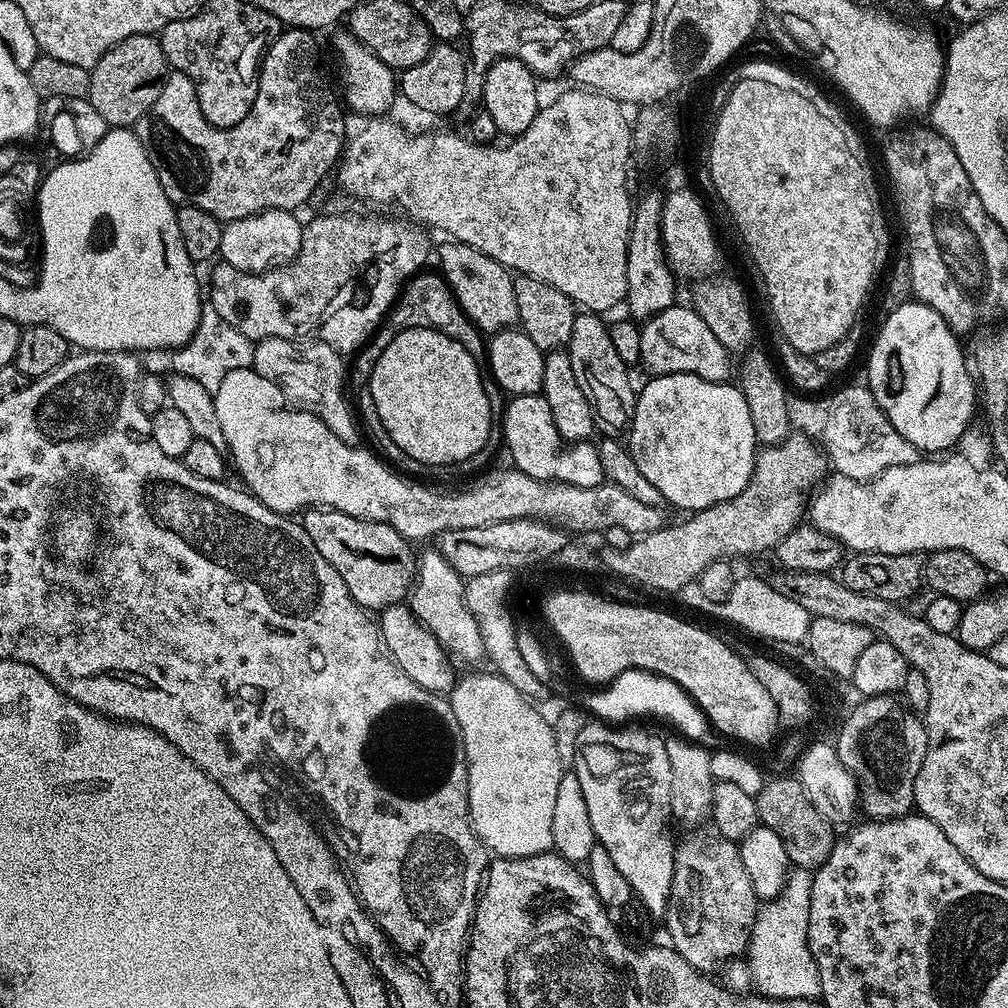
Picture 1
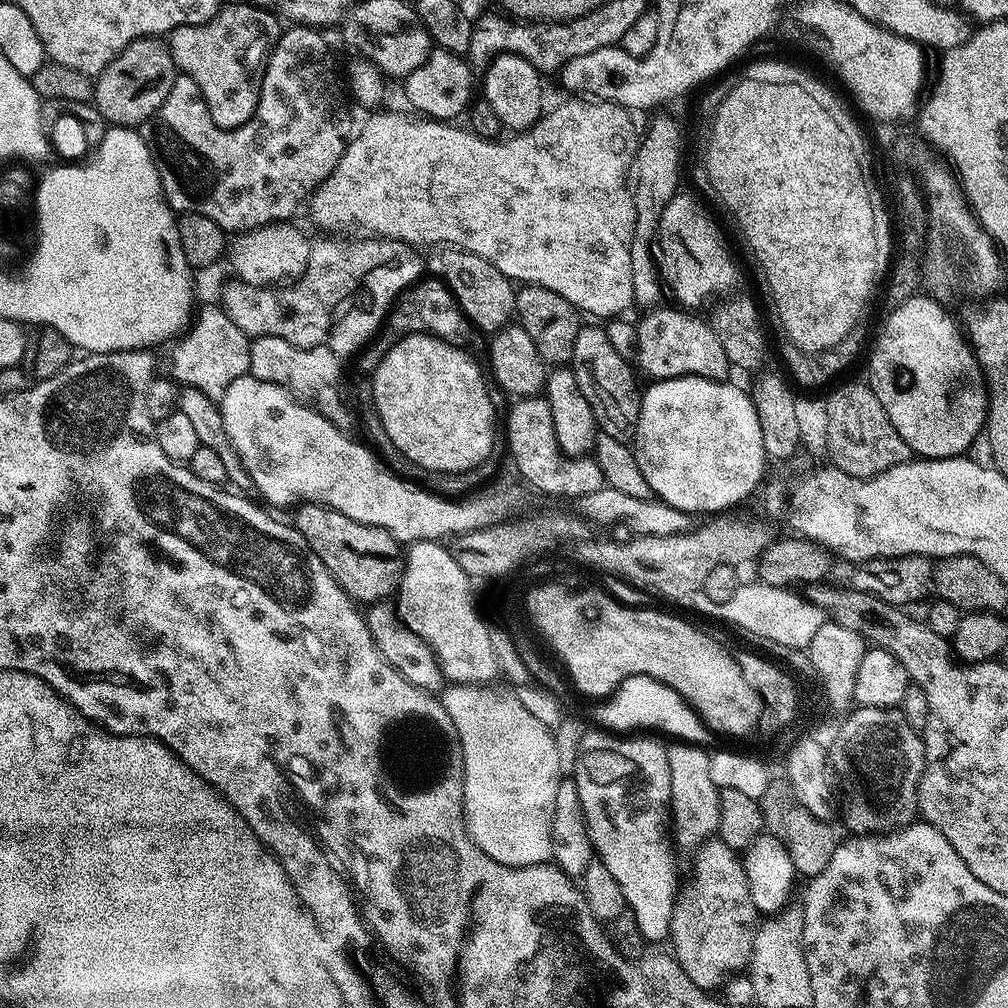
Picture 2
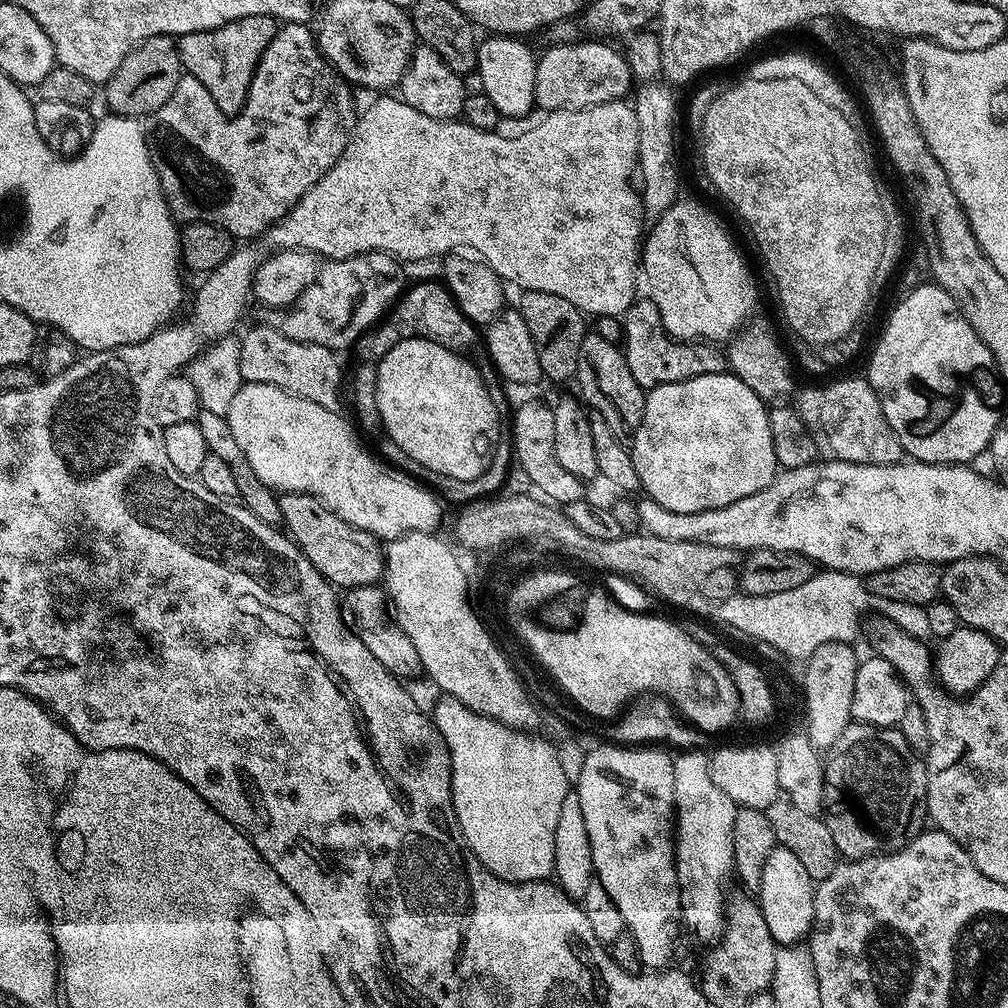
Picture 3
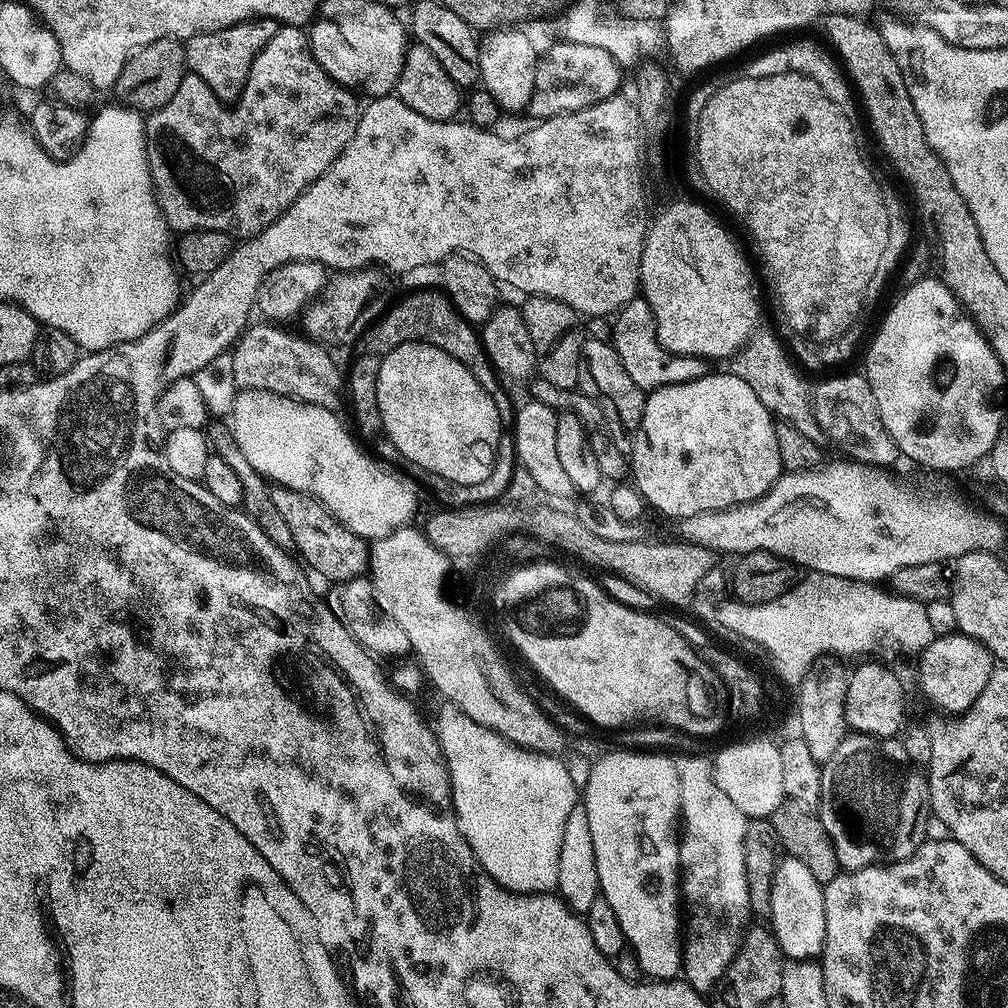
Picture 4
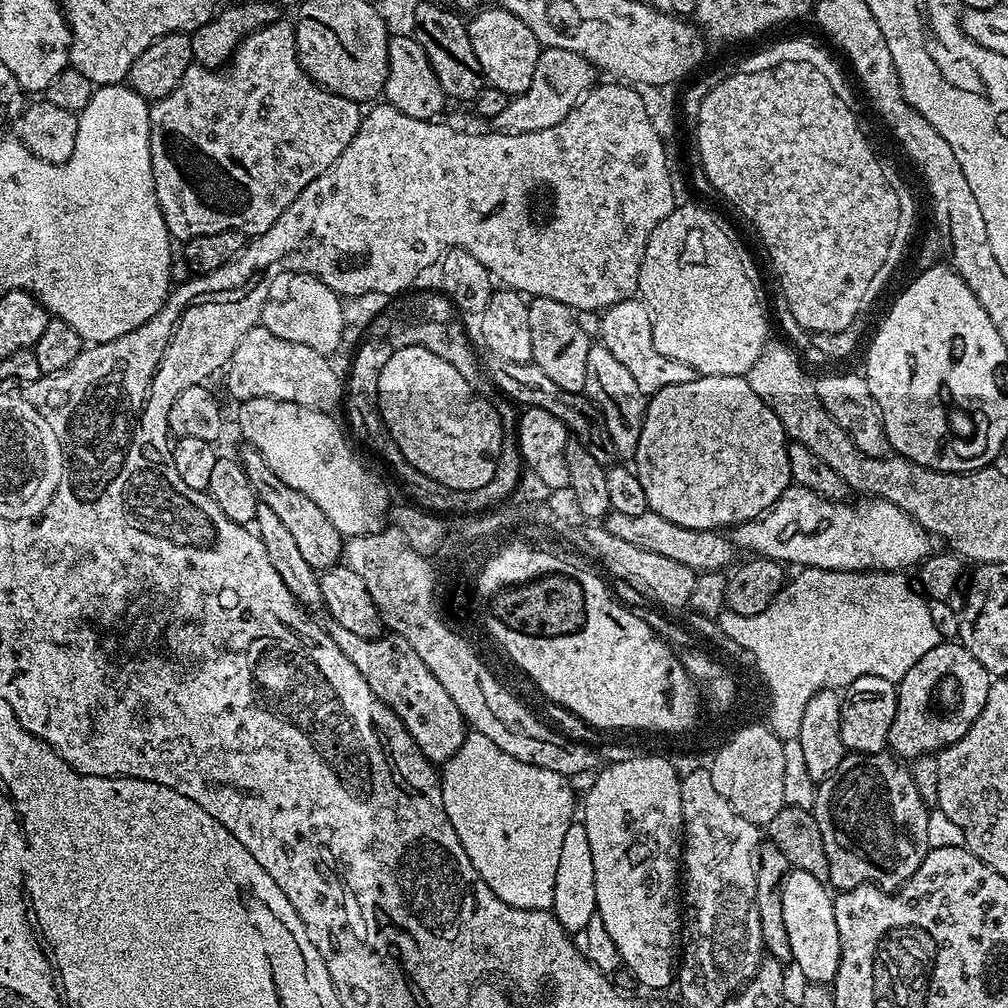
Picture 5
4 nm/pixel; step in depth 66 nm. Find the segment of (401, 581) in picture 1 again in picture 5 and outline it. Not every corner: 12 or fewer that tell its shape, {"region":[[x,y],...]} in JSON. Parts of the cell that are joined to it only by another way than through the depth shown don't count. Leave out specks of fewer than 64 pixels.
{"region":[[256,448],[238,461],[259,503],[286,525],[302,558],[341,563],[345,537]]}

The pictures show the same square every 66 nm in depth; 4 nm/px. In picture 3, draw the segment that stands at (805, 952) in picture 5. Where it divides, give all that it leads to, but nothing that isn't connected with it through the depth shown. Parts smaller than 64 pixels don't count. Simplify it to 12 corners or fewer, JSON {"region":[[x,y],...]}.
{"region":[[777,846],[758,903],[777,945],[813,931],[816,889],[806,866]]}

